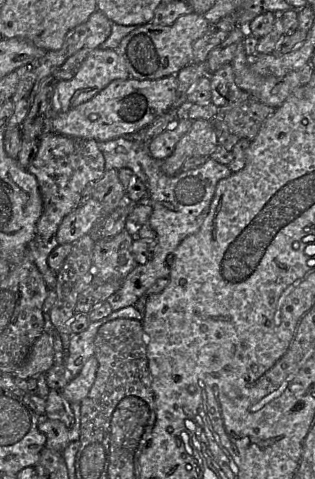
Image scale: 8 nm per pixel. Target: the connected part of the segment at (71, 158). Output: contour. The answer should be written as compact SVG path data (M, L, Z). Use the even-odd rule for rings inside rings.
M53 131L39 140L38 152L26 168L37 179L43 210L35 227L35 235L27 244L29 255L42 274L48 289L54 289L57 273L50 269L47 258L59 245L56 233L63 218L82 203L81 192L91 182L99 180L105 172L105 159L96 140L80 139L56 134Z

